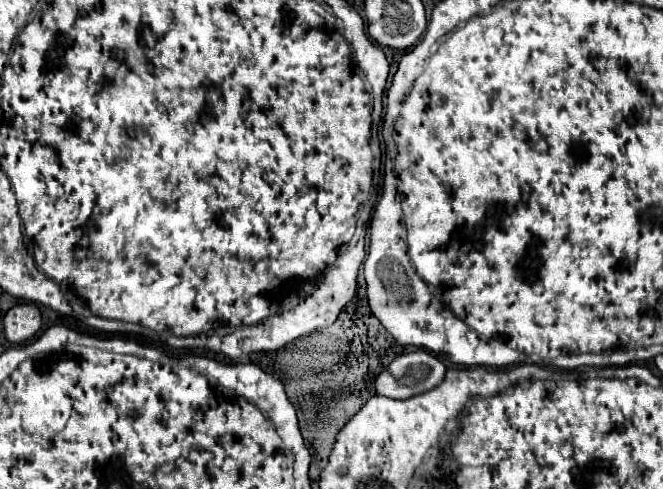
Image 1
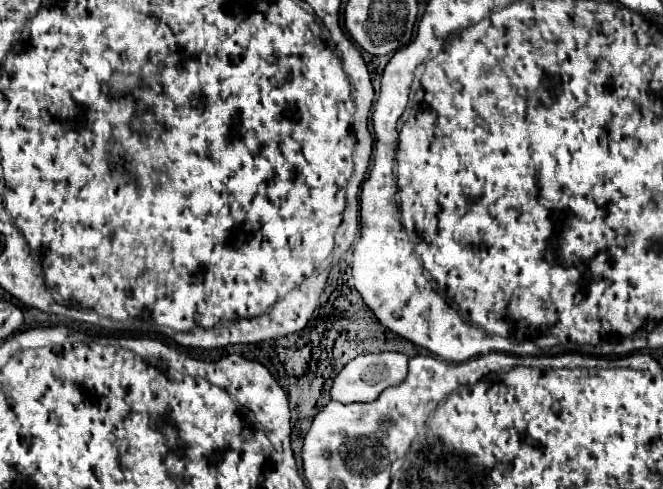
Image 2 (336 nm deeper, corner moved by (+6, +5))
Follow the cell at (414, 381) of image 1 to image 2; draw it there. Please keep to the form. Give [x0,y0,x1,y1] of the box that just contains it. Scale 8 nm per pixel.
[332,353,408,403]

